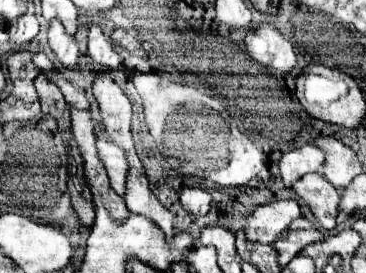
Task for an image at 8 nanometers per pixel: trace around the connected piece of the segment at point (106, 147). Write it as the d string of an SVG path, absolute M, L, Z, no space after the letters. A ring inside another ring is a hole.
M98 139L96 149L98 149L98 157L102 159L102 163L108 171L110 187L118 195L124 195L124 191L126 191L126 173L128 173L128 161L124 157L124 151L120 147L116 147L114 143L110 143L108 139Z

